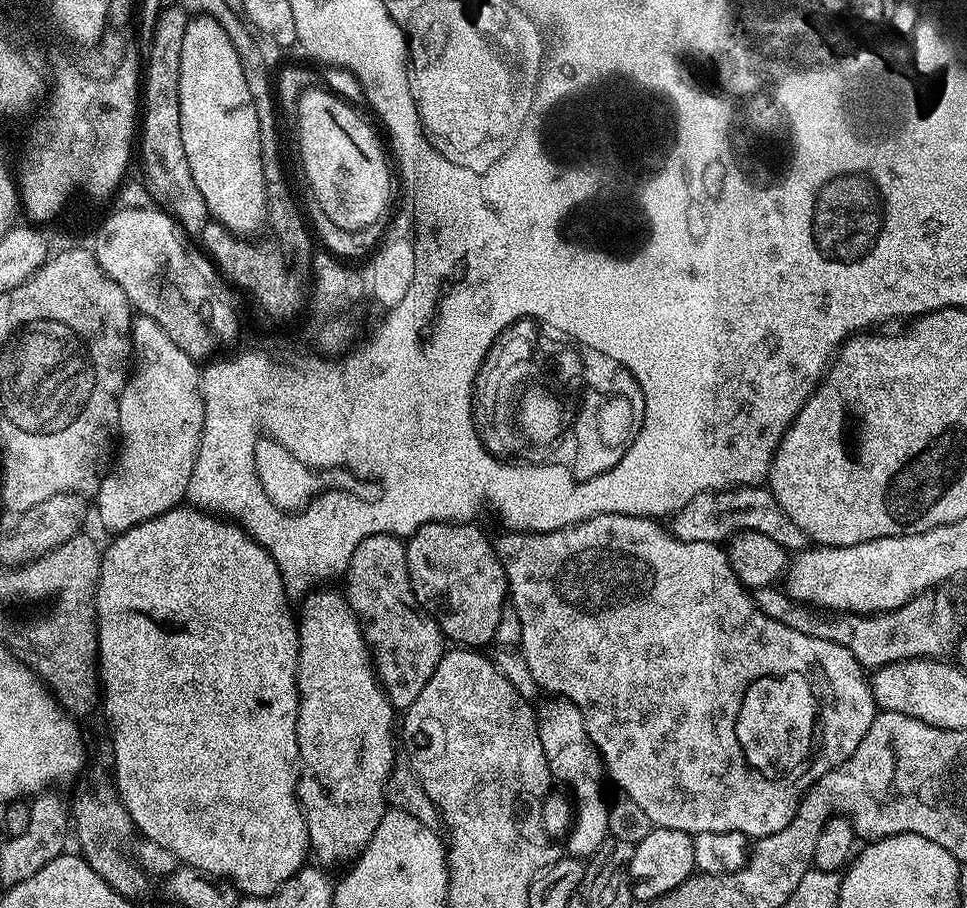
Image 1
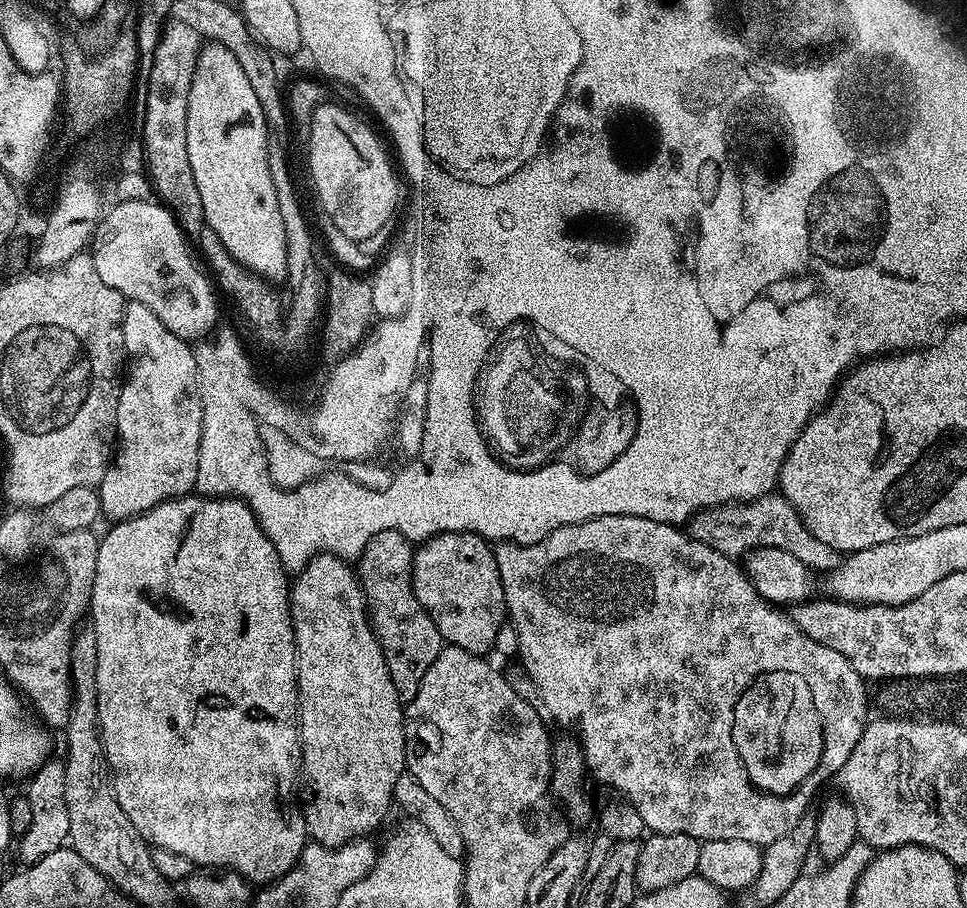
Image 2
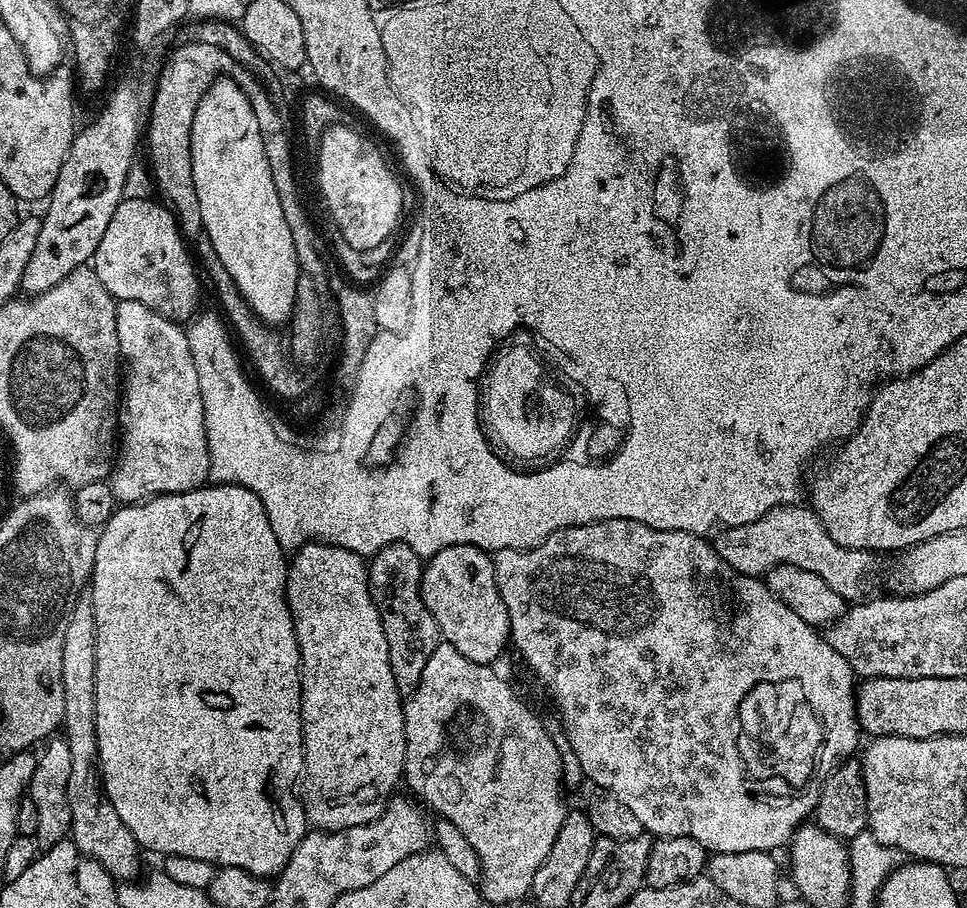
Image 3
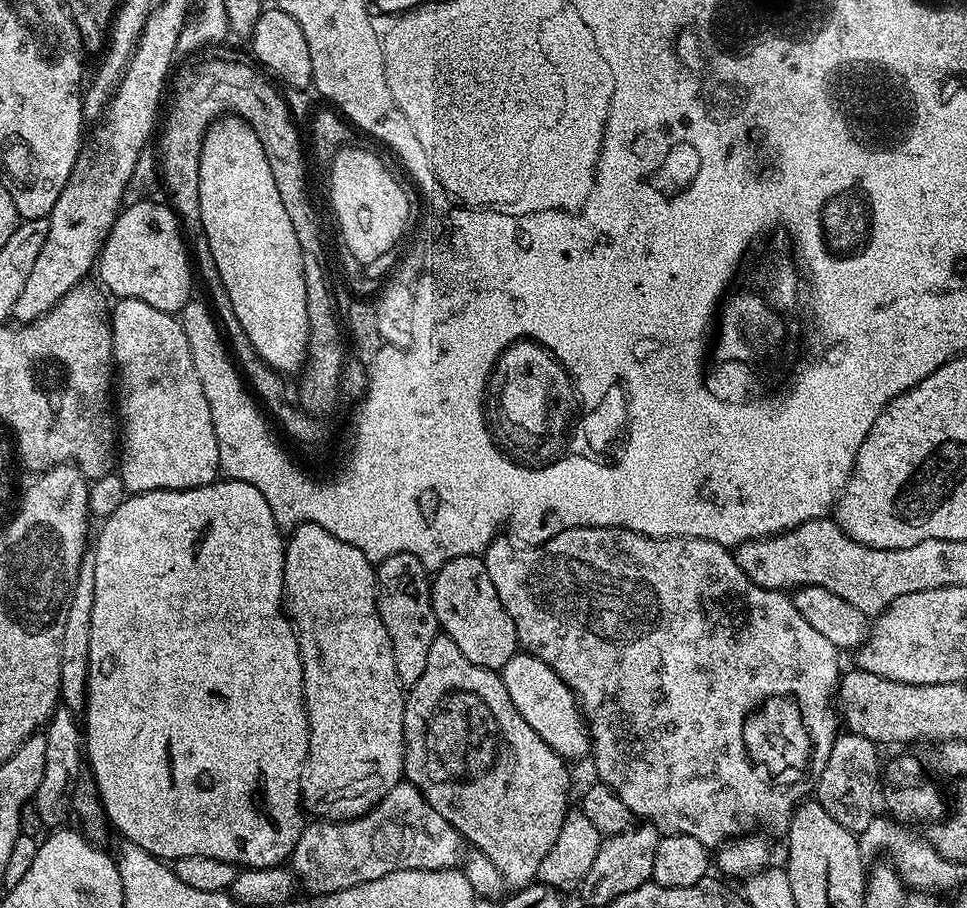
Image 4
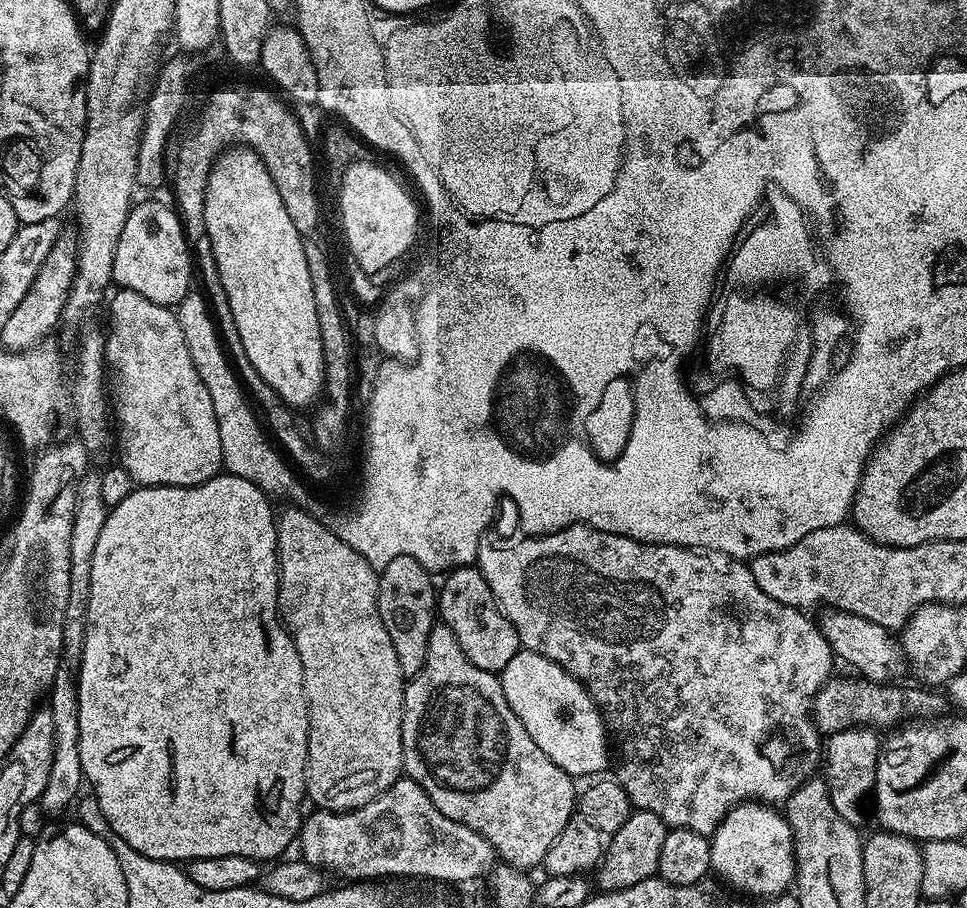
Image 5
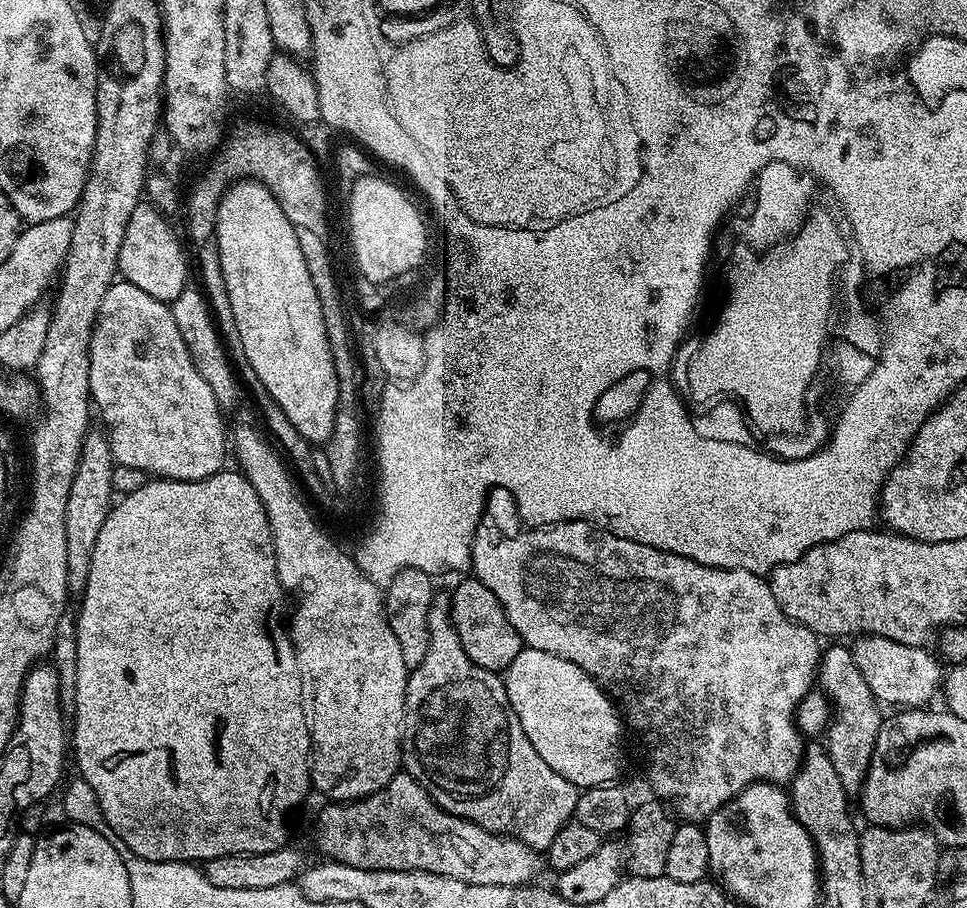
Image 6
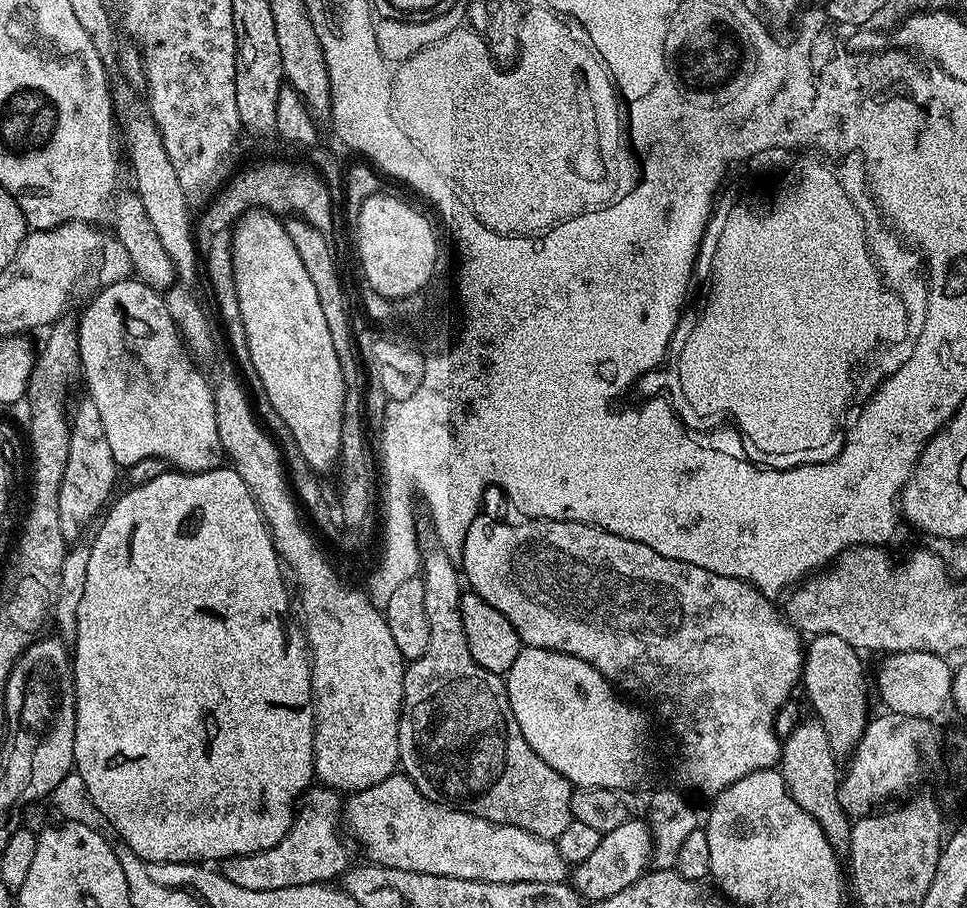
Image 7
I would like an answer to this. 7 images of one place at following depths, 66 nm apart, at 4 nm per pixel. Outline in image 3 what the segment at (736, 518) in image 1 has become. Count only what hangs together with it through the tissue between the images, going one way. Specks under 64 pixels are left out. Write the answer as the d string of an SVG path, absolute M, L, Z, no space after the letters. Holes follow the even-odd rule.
M799 503L784 504L781 508L770 510L762 518L758 518L746 526L723 529L717 535L720 537L714 540L716 553L742 575L757 578L763 577L775 564L793 564L802 570L810 570L810 574L818 574L818 578L822 578L822 582L826 582L826 586L830 586L830 590L834 590L838 595L844 597L845 601L859 601L864 596L863 592L868 588L868 575L872 572L872 560L874 560L873 553L838 546L838 542L834 542L834 538L830 538L830 534L826 534L822 522L811 507L800 507Z

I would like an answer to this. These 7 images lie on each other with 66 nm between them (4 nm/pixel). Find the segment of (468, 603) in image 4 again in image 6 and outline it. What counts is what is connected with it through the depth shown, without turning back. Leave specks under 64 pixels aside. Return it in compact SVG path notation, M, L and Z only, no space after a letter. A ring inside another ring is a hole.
M469 578L450 592L450 603L454 630L458 630L462 650L466 650L473 662L486 670L497 674L507 670L510 662L518 658L522 645L518 630L510 626L510 618L506 618L498 598L480 580Z

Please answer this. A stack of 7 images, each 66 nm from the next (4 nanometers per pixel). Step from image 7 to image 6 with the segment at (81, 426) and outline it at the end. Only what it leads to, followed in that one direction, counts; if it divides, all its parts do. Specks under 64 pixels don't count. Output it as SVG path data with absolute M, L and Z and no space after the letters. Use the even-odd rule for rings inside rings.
M89 431L80 451L78 470L74 474L74 486L70 486L70 498L66 502L66 562L68 583L73 589L83 589L90 574L90 562L94 554L94 542L98 542L98 530L112 512L114 493L112 469L114 461L111 443L103 431Z

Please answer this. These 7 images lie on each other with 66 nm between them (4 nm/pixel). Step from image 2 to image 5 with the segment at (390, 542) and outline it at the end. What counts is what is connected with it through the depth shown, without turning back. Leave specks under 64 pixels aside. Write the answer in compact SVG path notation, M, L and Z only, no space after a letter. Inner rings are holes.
M409 556L394 558L394 562L378 572L378 614L382 618L382 626L386 626L386 634L390 634L390 642L394 642L394 654L398 654L398 666L405 678L418 675L424 668L426 646L430 646L430 630L438 622L438 588L435 583L432 585L432 580L433 573Z

